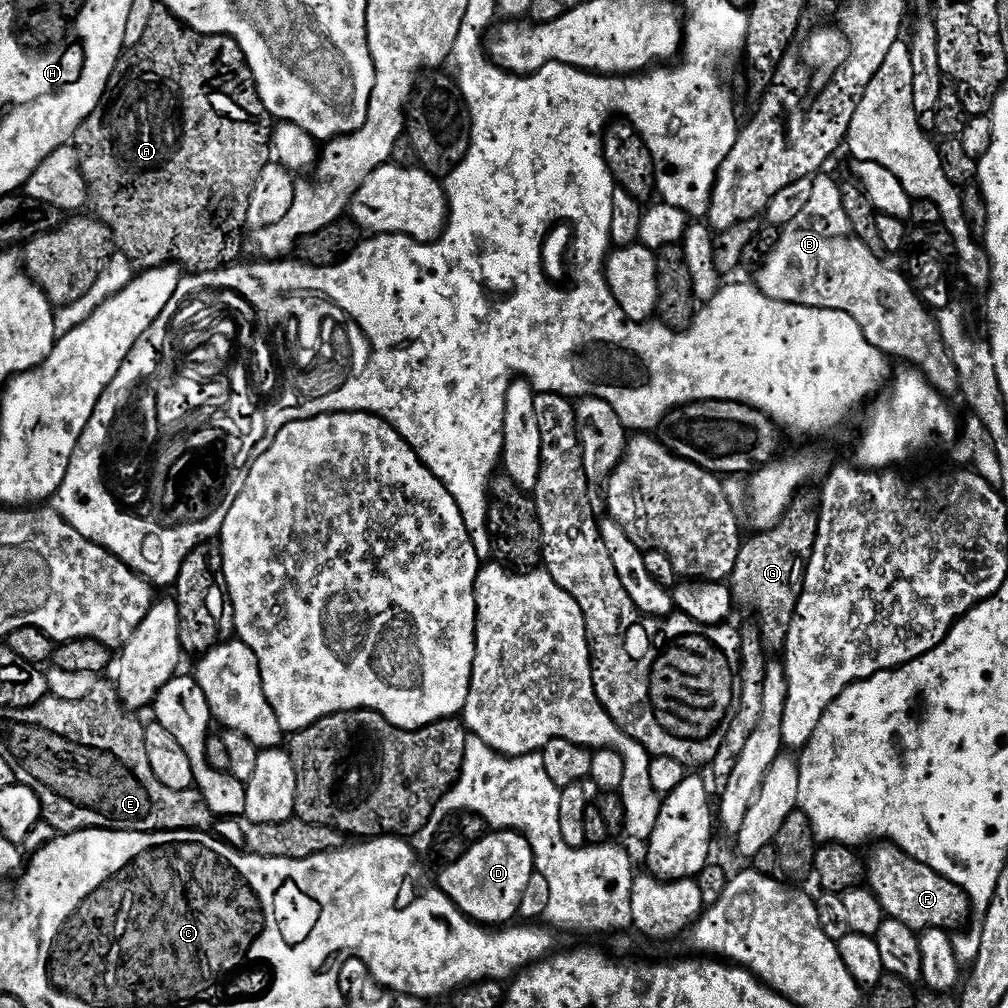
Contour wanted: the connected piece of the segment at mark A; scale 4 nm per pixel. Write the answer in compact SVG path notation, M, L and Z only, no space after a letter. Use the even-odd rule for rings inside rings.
M157 6L144 24L140 41L133 48L131 45L116 63L108 88L104 91L104 97L100 99L94 114L90 114L90 118L86 118L82 126L78 126L74 147L84 180L88 183L91 211L96 219L101 220L112 232L115 251L131 260L137 269L161 268L164 264L173 263L192 274L216 272L241 259L240 247L244 244L250 194L254 194L254 182L258 182L258 174L262 174L264 167L270 163L270 117L262 106L254 74L236 40L231 40L229 36L195 32L194 29L186 27L173 12L163 6Z

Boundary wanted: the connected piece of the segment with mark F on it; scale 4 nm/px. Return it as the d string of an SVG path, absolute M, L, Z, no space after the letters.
M880 842L866 856L866 884L884 908L885 917L900 920L923 934L929 928L953 930L970 916L968 895L942 874L930 870L922 862L910 858L896 844Z

